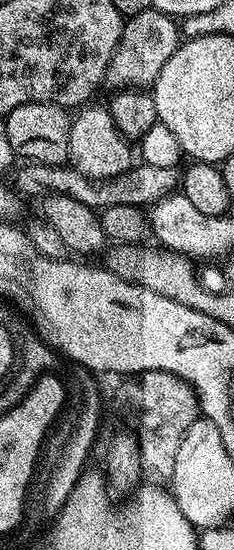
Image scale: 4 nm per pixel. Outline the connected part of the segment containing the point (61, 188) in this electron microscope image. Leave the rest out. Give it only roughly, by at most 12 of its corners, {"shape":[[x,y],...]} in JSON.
{"shape":[[141,162],[112,179],[36,165],[34,186],[103,209],[148,209],[182,183],[180,167]]}

